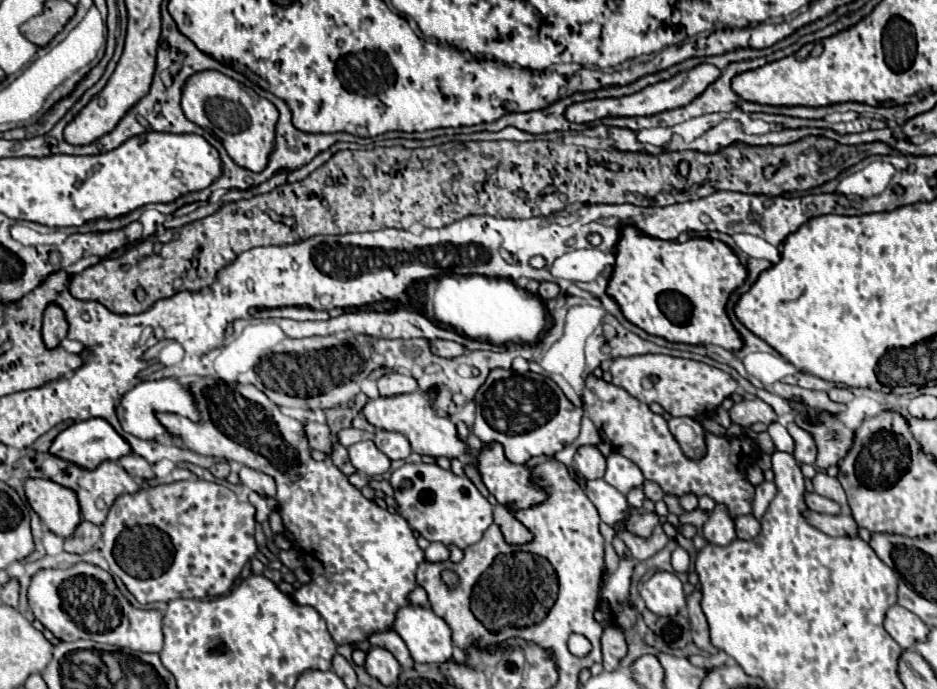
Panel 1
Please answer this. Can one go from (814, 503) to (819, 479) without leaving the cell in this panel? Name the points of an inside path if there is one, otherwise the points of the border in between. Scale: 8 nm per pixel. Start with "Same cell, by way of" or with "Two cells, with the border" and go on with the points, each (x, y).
Two cells, with the border (815, 492), (816, 494), (824, 496), (824, 498), (834, 500), (834, 502), (837, 502), (839, 505), (841, 505)

